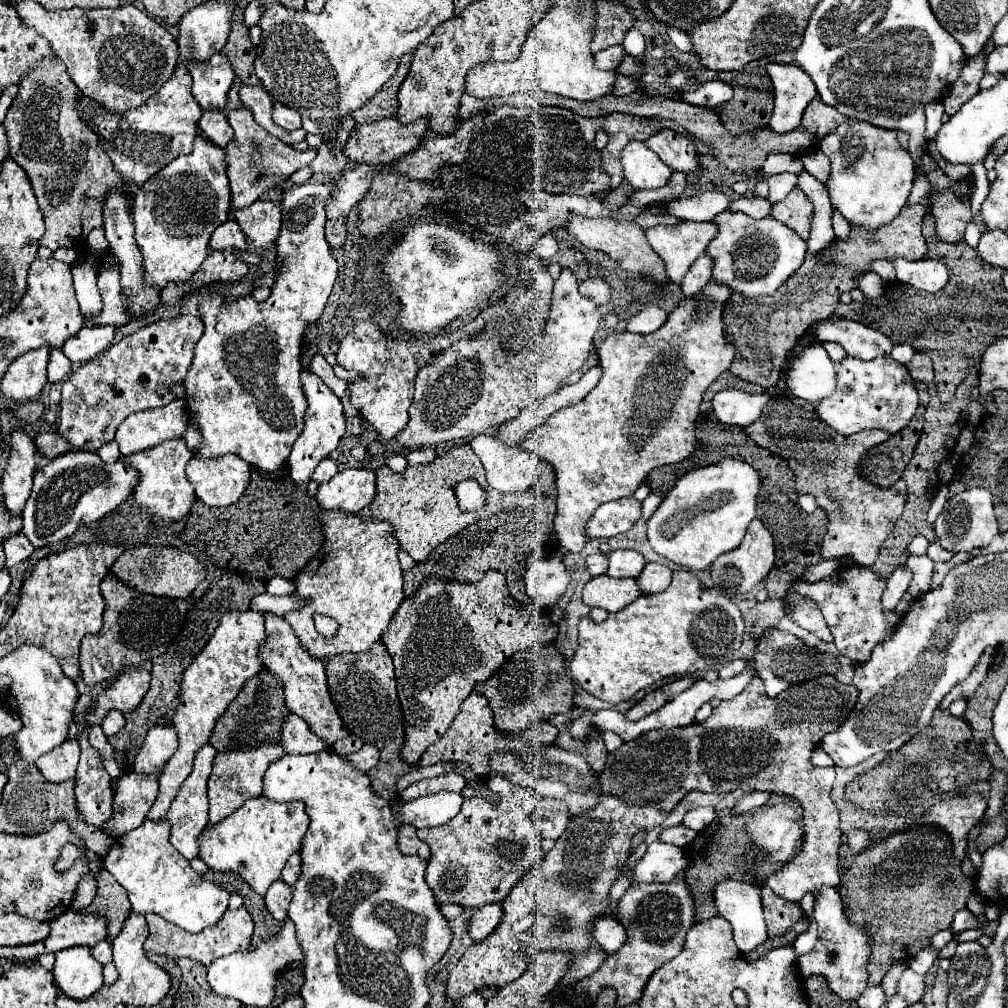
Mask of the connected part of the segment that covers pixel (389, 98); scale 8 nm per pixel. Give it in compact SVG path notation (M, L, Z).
M406 55L406 59L400 61L396 75L380 89L380 93L376 93L376 97L372 97L360 111L356 111L356 115L352 115L356 121L354 129L364 123L374 123L374 121L392 117L396 113L396 103L398 103L396 93L410 71L410 61L412 61L412 55Z

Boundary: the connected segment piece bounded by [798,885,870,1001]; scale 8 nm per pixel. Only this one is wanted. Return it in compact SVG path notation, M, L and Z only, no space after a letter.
M818 887L814 893L814 921L818 923L818 941L814 949L806 955L798 957L798 969L804 977L810 975L822 975L828 979L830 989L850 1001L858 999L860 993L866 989L868 981L868 971L866 963L870 957L870 947L868 947L868 935L854 929L846 917L844 917L844 907L842 899L836 887Z

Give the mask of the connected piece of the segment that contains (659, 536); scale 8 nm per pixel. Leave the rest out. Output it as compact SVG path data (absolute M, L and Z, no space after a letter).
M724 459L716 465L690 471L680 477L680 483L676 483L658 511L648 519L652 549L684 569L708 569L716 557L742 543L748 523L756 517L758 489L760 475L744 461Z

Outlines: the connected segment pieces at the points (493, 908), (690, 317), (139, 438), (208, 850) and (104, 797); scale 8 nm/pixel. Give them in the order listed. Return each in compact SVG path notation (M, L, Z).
M492 903L492 905L484 905L480 907L476 913L472 913L472 917L468 919L468 935L474 941L482 941L486 939L494 927L500 923L502 919L502 905Z
M710 281L700 295L684 299L658 331L648 335L628 331L610 333L598 351L604 371L600 383L580 403L552 413L546 423L530 431L522 441L526 451L546 459L556 471L558 511L554 529L558 533L560 547L566 553L578 553L584 549L588 543L586 523L602 503L632 497L654 467L680 463L700 447L694 423L702 397L708 385L714 383L734 359L734 347L722 333L722 307L730 295L732 291L728 291L728 287L720 287L720 283Z
M174 399L172 403L148 411L128 415L116 429L116 443L122 455L154 447L162 441L182 437L188 427L186 399Z
M266 797L248 799L236 813L232 813L224 823L200 835L200 859L214 871L234 871L258 893L264 895L266 889L280 879L280 873L292 853L300 851L302 837L310 825L306 807L302 801L276 803Z
M86 731L78 737L80 743L80 763L76 773L76 807L84 817L86 825L94 825L106 831L106 823L112 817L112 787L110 775L102 769L98 751L88 743Z

